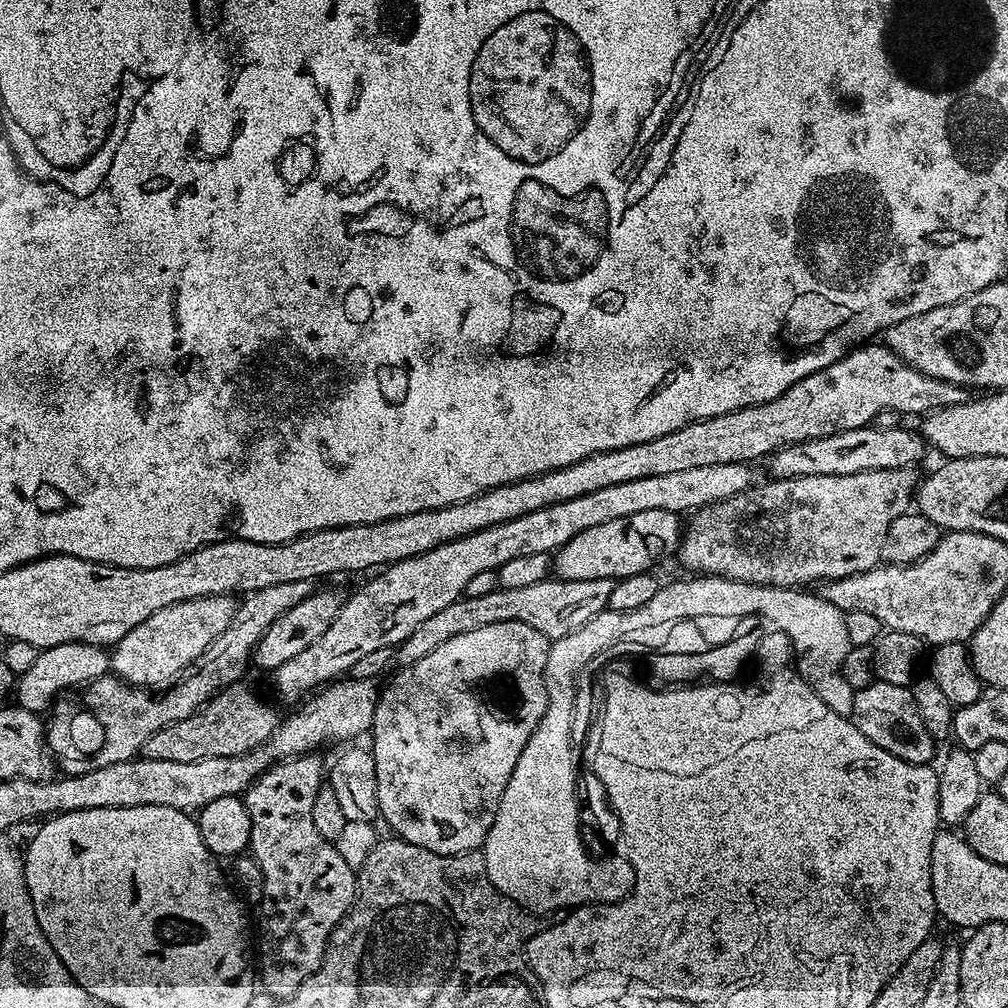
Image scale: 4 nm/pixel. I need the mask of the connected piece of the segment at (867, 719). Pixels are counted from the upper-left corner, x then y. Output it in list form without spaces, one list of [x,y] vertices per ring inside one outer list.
[[[873,679],[865,688],[855,689],[850,719],[858,730],[862,730],[862,734],[866,734],[866,738],[870,738],[870,742],[874,742],[874,746],[882,746],[882,750],[894,754],[894,758],[902,758],[911,764],[932,764],[935,761],[938,741],[930,734],[930,730],[926,730],[926,722],[922,722],[922,714],[918,714],[911,687],[891,685],[890,682]]]

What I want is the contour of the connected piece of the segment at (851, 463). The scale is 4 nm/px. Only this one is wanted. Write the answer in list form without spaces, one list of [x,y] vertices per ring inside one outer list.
[[[907,426],[894,430],[878,430],[874,427],[859,428],[858,430],[842,430],[838,434],[826,434],[826,438],[810,438],[806,442],[794,442],[782,446],[767,457],[768,476],[778,480],[790,478],[806,478],[807,476],[845,476],[858,474],[866,470],[894,470],[895,468],[912,468],[923,458],[926,445],[919,431],[912,432]]]

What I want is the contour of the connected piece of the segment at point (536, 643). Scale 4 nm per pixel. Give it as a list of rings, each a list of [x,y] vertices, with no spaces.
[[[494,622],[494,626],[482,626],[479,630],[458,634],[430,650],[426,658],[414,662],[410,667],[401,667],[401,672],[389,682],[388,689],[385,692],[383,689],[379,693],[374,710],[374,722],[370,729],[370,751],[378,774],[380,816],[396,831],[393,833],[399,839],[414,846],[422,846],[439,856],[457,856],[463,852],[474,852],[483,845],[486,834],[494,822],[494,814],[498,814],[498,802],[506,790],[506,782],[510,782],[510,774],[514,774],[514,766],[518,766],[518,758],[522,758],[522,750],[526,750],[526,742],[530,742],[530,734],[534,734],[546,710],[548,699],[544,671],[549,643],[547,636],[538,634],[538,630],[534,630],[534,626],[526,626],[526,622]]]

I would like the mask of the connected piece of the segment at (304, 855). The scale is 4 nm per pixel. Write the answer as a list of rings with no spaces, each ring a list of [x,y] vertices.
[[[305,754],[293,756],[290,760],[281,760],[280,763],[273,764],[248,787],[247,792],[243,793],[242,796],[246,810],[250,814],[248,848],[252,859],[262,870],[262,878],[264,879],[264,894],[258,904],[258,907],[260,907],[260,972],[258,968],[258,980],[259,983],[260,980],[264,983],[264,988],[272,995],[271,999],[273,1001],[289,1000],[298,990],[298,986],[302,986],[302,982],[306,982],[306,978],[310,978],[310,974],[320,968],[324,951],[328,948],[328,941],[333,930],[348,915],[348,910],[356,899],[357,873],[348,865],[346,858],[342,858],[342,854],[336,849],[335,843],[322,838],[322,834],[318,834],[318,829],[314,827],[314,798],[318,798],[318,790],[325,787],[326,784],[326,764],[323,764],[318,757],[319,755],[316,754]]]

